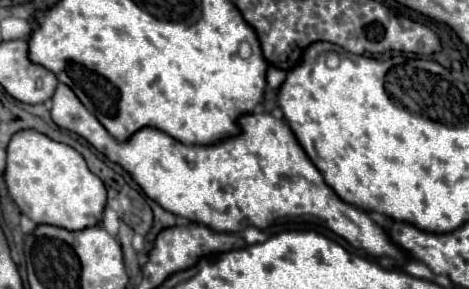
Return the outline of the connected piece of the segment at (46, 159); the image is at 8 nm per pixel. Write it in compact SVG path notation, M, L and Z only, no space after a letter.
M35 130L17 132L7 148L5 184L21 208L21 212L35 224L63 226L65 230L83 230L83 226L97 226L107 204L107 190L103 182L91 174L83 156L67 144L55 142Z

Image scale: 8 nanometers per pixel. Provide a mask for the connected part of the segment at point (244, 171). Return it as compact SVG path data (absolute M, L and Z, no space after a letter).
M59 84L53 94L51 118L57 126L83 136L109 160L121 164L143 192L167 212L191 222L203 222L203 226L211 226L215 232L241 232L245 230L245 220L247 228L265 230L277 218L311 214L369 258L387 256L395 260L397 266L409 260L405 250L399 248L367 212L343 202L331 186L323 182L323 174L299 146L291 126L271 114L241 116L241 132L213 146L183 146L157 128L143 128L131 136L129 142L117 142L79 98L75 98L75 92Z

